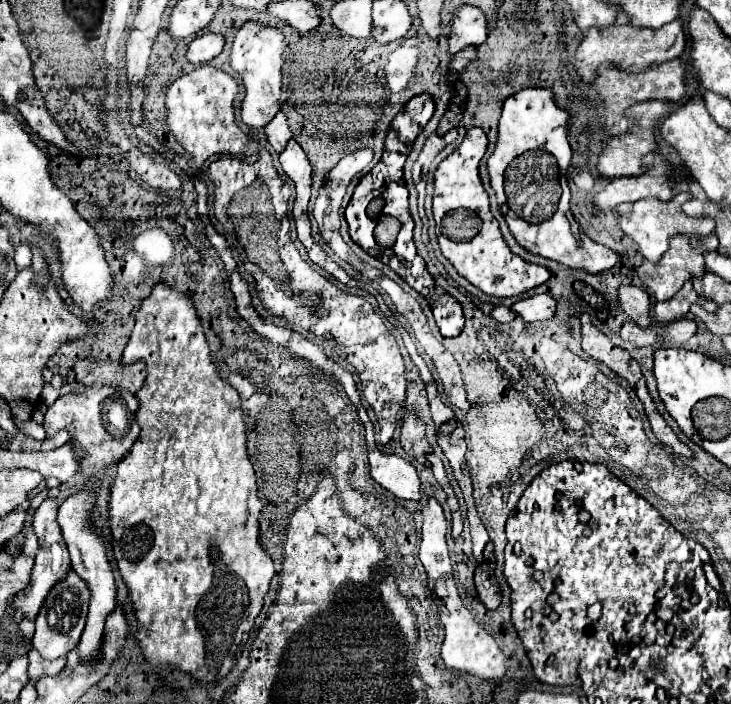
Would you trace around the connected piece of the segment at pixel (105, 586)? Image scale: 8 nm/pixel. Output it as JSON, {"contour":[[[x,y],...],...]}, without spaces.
{"contour":[[[80,492],[72,498],[68,498],[60,508],[58,508],[58,522],[64,534],[64,542],[68,544],[70,560],[72,560],[72,570],[86,582],[90,590],[90,608],[88,608],[88,618],[86,618],[86,628],[82,632],[80,644],[78,644],[78,656],[80,662],[92,664],[100,658],[100,648],[102,648],[102,636],[104,636],[104,624],[110,612],[116,608],[116,586],[114,586],[114,576],[112,568],[106,558],[104,542],[96,534],[94,526],[88,522],[88,516],[94,508],[94,498],[86,492]]]}

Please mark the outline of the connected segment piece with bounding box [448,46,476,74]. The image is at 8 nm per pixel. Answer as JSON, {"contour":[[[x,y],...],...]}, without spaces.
{"contour":[[[466,46],[462,52],[454,54],[452,60],[448,62],[448,74],[458,74],[460,70],[464,70],[464,66],[466,66],[468,62],[472,62],[472,58],[476,58],[476,48]]]}

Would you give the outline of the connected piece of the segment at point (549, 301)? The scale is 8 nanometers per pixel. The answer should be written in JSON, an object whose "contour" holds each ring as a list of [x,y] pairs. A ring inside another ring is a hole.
{"contour":[[[536,294],[532,298],[524,298],[512,304],[512,310],[522,316],[526,322],[548,320],[556,312],[556,300],[550,294]]]}

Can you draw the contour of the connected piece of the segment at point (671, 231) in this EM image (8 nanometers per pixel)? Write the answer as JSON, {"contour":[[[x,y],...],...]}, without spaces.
{"contour":[[[680,192],[676,196],[672,196],[668,202],[662,202],[662,200],[656,200],[656,198],[646,198],[646,200],[640,200],[640,202],[634,202],[634,204],[620,204],[616,206],[614,214],[616,214],[616,222],[620,226],[620,230],[630,236],[642,250],[644,258],[650,260],[650,262],[658,262],[660,256],[666,252],[668,248],[668,238],[670,236],[676,236],[676,234],[688,234],[692,238],[696,236],[704,236],[704,234],[710,234],[712,228],[708,228],[710,224],[710,218],[706,216],[700,216],[700,218],[692,218],[692,216],[686,216],[682,212],[682,204],[690,198],[688,192]]]}

